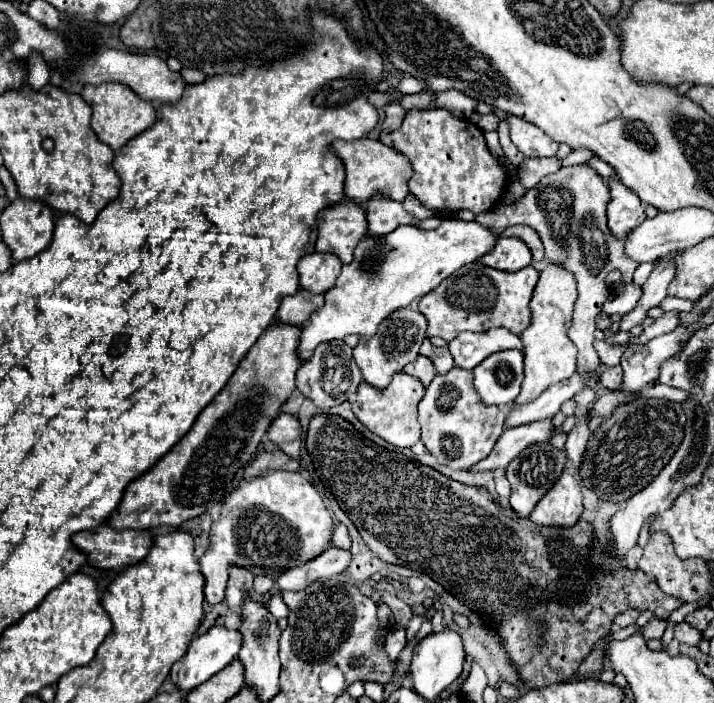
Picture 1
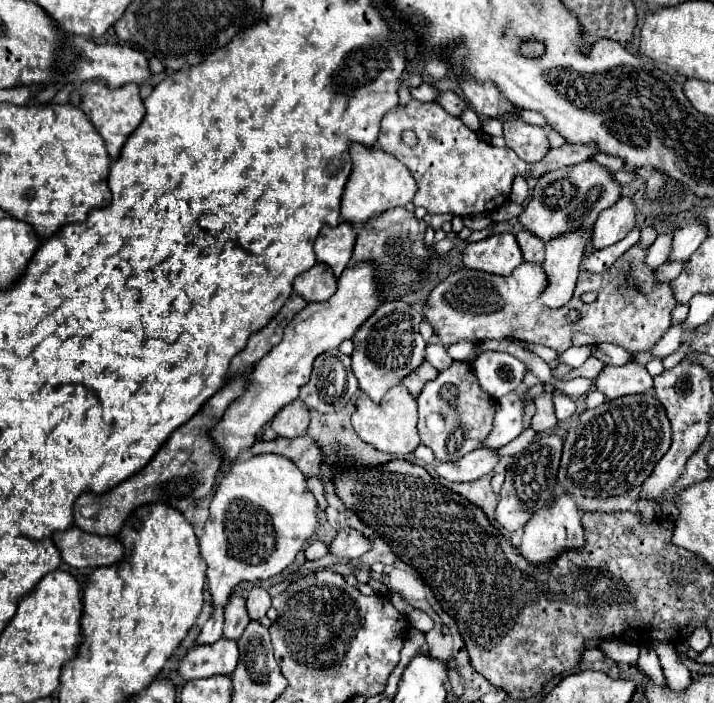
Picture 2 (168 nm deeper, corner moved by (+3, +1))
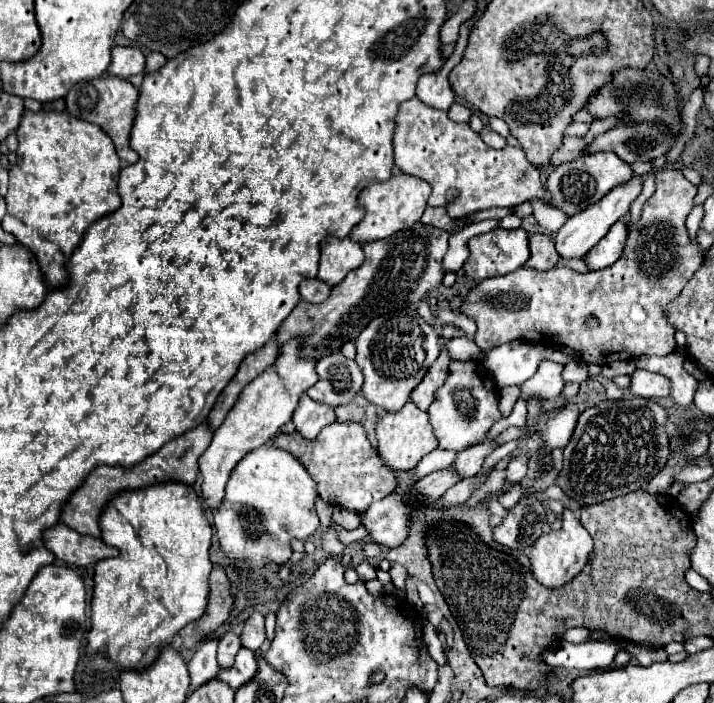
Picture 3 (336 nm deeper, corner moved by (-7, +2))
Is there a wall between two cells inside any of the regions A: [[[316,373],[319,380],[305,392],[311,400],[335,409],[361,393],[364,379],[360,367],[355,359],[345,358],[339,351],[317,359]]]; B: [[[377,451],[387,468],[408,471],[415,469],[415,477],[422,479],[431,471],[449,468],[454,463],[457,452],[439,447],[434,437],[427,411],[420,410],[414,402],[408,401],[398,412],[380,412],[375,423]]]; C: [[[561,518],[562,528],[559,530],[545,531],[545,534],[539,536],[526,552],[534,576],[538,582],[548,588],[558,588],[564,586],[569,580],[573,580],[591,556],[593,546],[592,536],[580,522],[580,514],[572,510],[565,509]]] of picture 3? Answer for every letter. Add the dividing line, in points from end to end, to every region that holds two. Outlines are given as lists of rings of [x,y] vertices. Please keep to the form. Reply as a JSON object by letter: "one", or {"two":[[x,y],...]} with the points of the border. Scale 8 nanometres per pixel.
{"A":"one","B":{"two":[[438,447],[429,451],[417,463],[415,469]]},"C":"one"}

